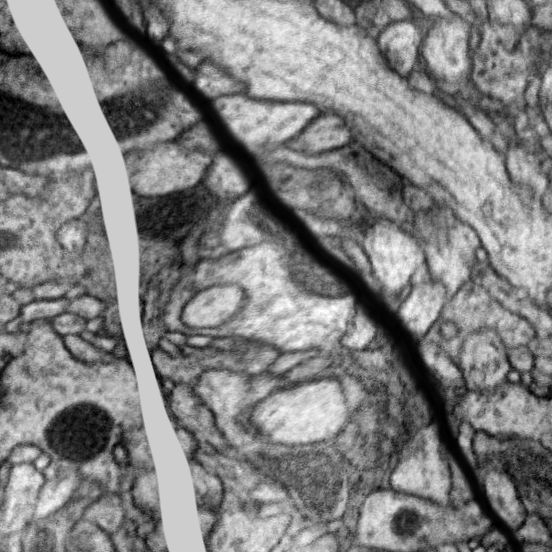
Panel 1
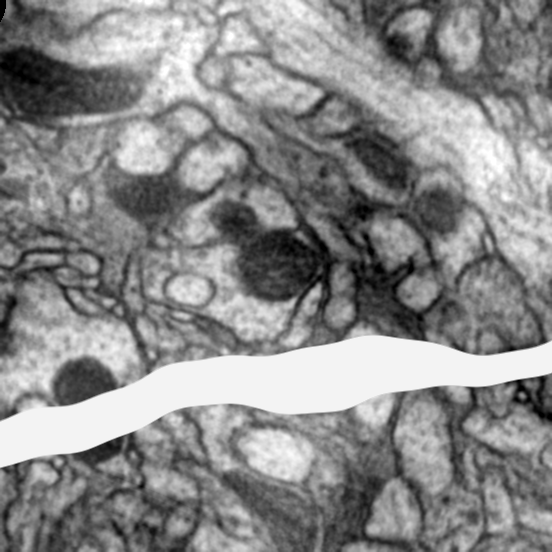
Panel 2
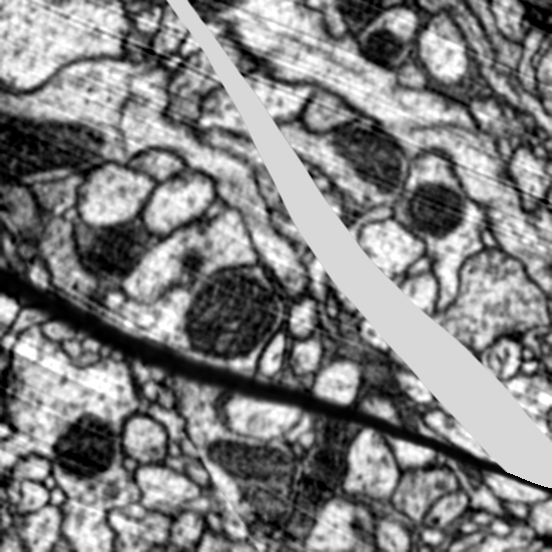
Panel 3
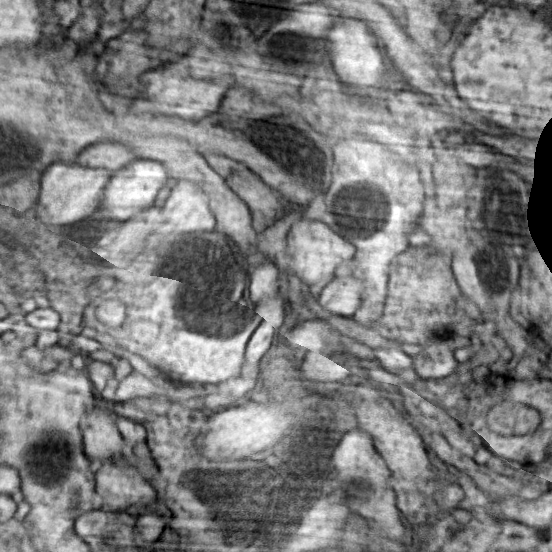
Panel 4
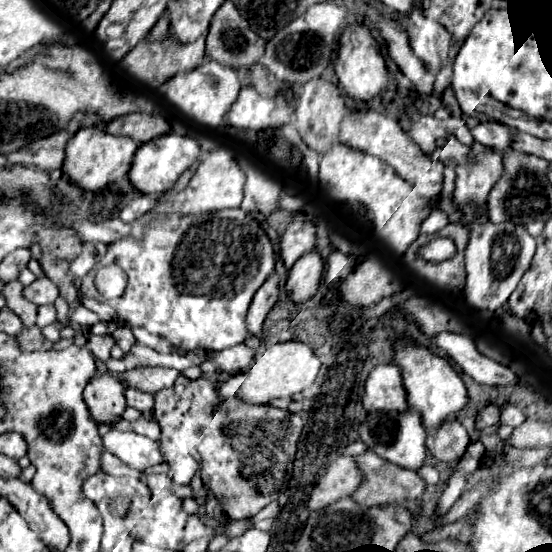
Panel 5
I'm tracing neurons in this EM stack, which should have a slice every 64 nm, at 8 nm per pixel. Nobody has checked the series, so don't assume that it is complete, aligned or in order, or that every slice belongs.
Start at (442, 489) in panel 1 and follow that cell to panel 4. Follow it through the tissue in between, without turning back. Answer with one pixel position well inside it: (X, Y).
(356, 460)

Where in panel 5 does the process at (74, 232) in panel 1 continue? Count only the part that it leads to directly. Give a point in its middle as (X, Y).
(11, 266)

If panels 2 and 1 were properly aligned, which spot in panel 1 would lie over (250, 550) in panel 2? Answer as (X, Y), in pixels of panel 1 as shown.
(275, 528)

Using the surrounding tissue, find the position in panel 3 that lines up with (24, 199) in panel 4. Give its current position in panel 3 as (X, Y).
(71, 194)

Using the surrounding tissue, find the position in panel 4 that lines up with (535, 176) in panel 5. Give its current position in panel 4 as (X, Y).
(508, 196)

